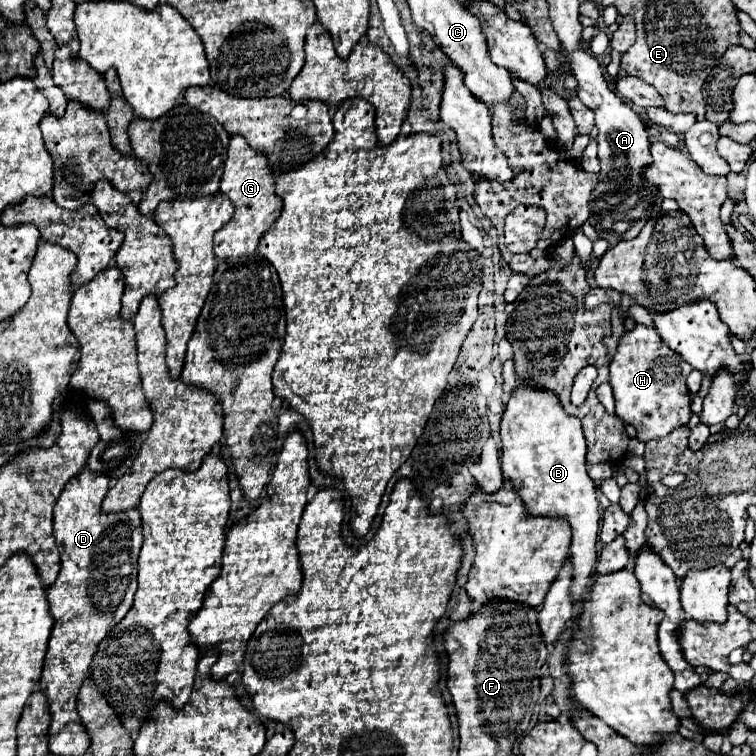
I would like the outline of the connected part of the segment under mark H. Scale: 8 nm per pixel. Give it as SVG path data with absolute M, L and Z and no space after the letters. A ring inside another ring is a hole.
M636 323L620 337L618 351L610 361L610 385L616 399L616 415L636 427L640 441L662 439L690 419L690 391L686 377L692 367L658 337L654 327Z

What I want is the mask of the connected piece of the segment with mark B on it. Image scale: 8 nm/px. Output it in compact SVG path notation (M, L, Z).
M516 387L506 403L502 421L500 421L500 439L502 439L502 471L506 479L512 479L516 491L520 493L530 515L548 515L564 517L572 527L572 545L570 559L574 563L574 583L572 595L574 601L582 601L584 593L590 587L590 575L594 573L596 563L596 539L600 531L600 507L596 501L594 481L586 471L586 443L580 419L568 415L558 399L558 395L544 387Z

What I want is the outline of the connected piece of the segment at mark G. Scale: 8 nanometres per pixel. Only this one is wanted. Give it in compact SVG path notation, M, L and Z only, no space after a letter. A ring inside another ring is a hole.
M232 137L228 147L228 159L224 163L224 175L220 181L220 193L234 203L232 219L214 235L214 255L218 259L232 259L252 255L258 247L260 237L280 217L282 201L274 193L274 177L268 169L268 159L244 141L244 137Z

